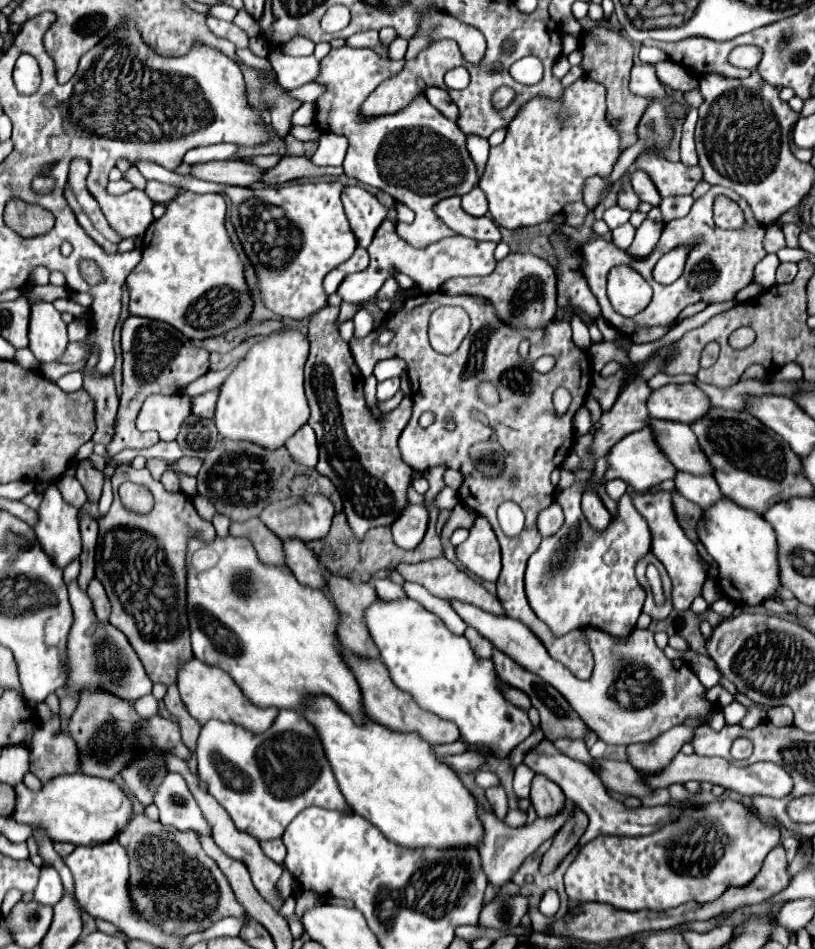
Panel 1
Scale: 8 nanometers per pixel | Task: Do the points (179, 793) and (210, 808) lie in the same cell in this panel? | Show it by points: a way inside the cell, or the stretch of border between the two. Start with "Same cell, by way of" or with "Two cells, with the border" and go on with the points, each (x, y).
Two cells, with the border (167, 772), (176, 772), (184, 776), (192, 795), (200, 806), (205, 820), (207, 820), (212, 828), (212, 836)

